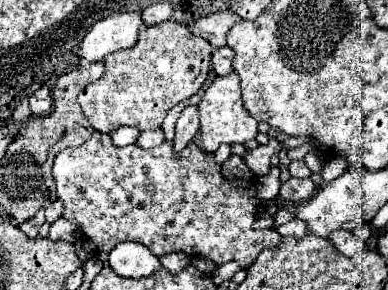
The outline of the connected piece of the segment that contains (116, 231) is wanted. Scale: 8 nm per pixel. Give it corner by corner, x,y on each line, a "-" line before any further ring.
94,132
82,146
78,148
68,148
62,150
56,160
54,160
54,180
58,184
58,200
62,200
64,210
62,210
62,218
64,220
72,220
76,222
76,226
80,228
80,238
86,240
88,244
92,244
96,254
110,254
110,250
114,246
118,246
118,242
140,242
144,246
148,246
156,256
164,256
170,252
186,252
188,256
196,256
196,258
208,258
214,264
226,264
230,260
238,262
244,270
258,258
258,254
262,250
272,250
278,248
282,242
282,236
276,230
254,230
254,222
260,218
262,210
264,210
264,202
256,198
256,186
258,186
258,178
250,176
250,178
224,178
222,176
222,166
214,162
214,154
206,154
202,152
194,142
190,142
184,150
176,152
172,142
164,142
152,150
144,150
136,144
128,144
128,146
114,146
112,136
110,134
102,134
102,132

